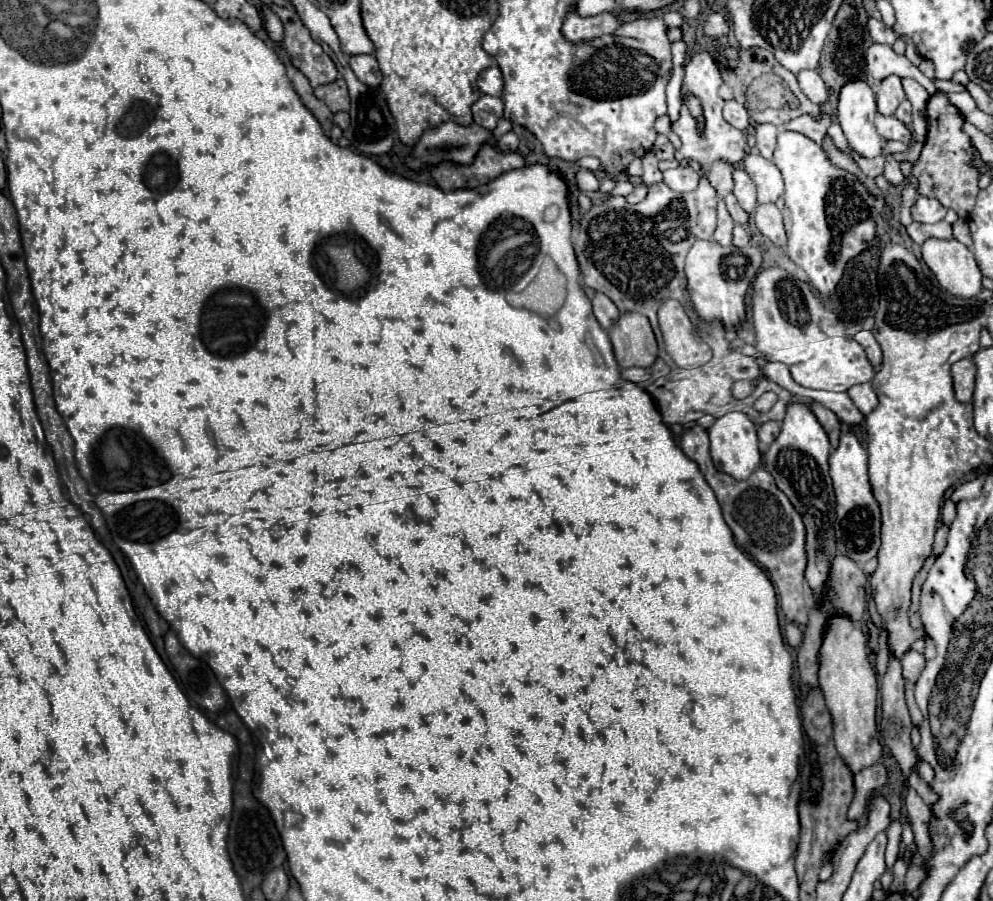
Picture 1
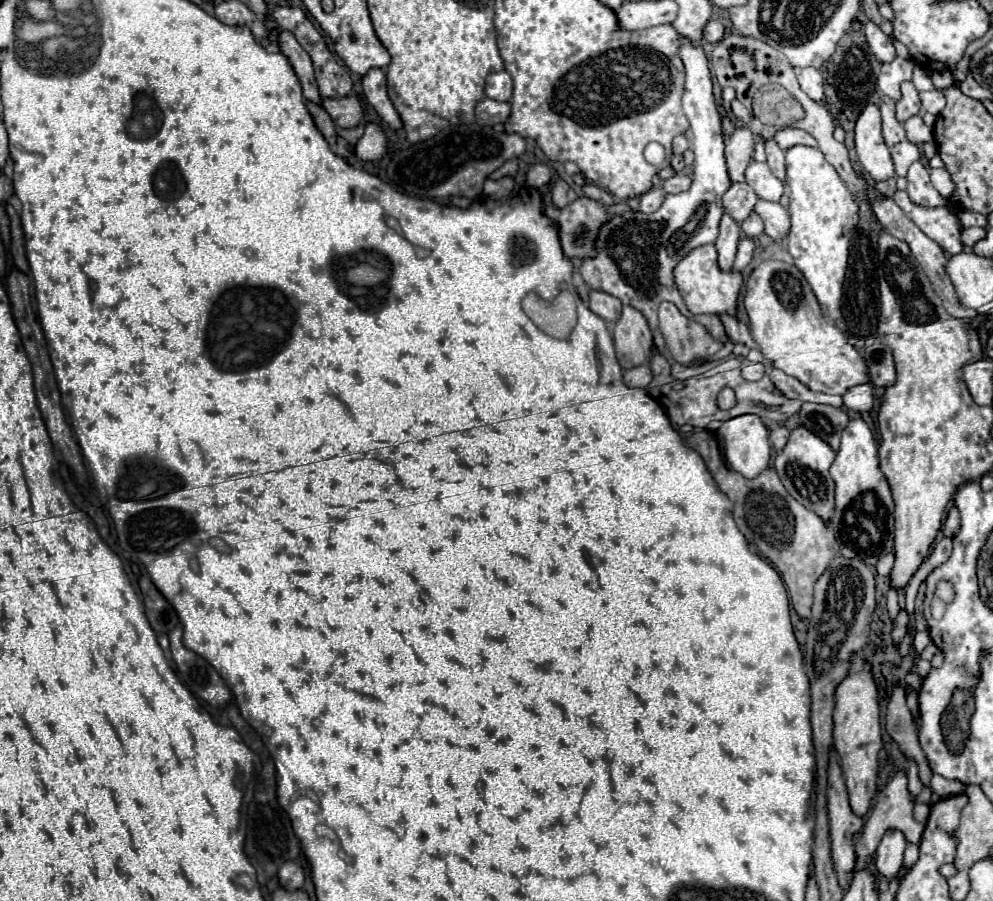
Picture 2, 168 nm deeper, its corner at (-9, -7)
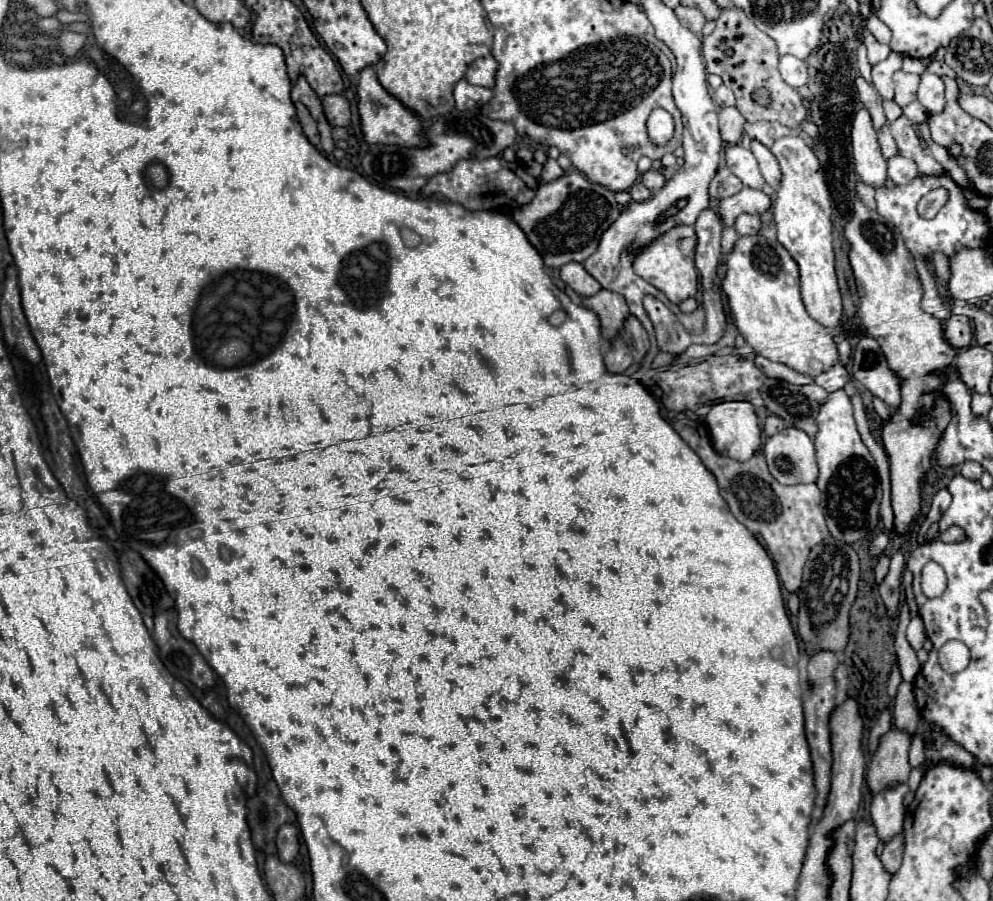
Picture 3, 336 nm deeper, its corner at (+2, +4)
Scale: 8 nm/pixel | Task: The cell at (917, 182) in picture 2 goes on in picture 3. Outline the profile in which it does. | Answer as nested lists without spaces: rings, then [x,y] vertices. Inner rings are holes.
[[[893,156],[887,162],[889,162],[889,178],[895,184],[909,184],[909,180],[913,180],[919,174],[917,164],[913,164],[913,160],[907,160],[903,156]]]

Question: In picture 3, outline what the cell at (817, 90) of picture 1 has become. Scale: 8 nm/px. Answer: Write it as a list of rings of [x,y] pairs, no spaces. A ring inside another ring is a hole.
[[[781,56],[779,58],[779,72],[781,72],[783,80],[793,88],[807,84],[807,66],[803,60],[799,60],[795,56]]]

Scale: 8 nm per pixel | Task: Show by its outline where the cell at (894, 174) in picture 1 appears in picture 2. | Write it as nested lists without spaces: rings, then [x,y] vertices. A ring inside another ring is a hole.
[[[904,141],[904,143],[898,143],[892,147],[892,161],[896,165],[896,175],[898,177],[906,177],[908,173],[908,167],[920,159],[920,149],[916,145],[912,145],[910,141]]]

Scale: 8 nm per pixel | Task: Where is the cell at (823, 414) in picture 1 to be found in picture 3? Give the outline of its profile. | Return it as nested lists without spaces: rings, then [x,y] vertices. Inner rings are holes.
[[[767,378],[759,388],[759,394],[771,414],[783,418],[789,426],[801,428],[809,436],[815,436],[815,418],[821,402],[827,398],[827,392],[821,386],[795,386],[785,380]]]

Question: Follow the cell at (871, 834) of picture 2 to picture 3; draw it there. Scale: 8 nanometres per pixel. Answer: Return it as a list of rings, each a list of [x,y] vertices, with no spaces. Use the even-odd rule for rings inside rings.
[[[891,728],[879,738],[879,746],[867,768],[867,784],[873,794],[893,784],[907,782],[911,772],[911,766],[907,762],[909,746],[911,734],[899,728]]]

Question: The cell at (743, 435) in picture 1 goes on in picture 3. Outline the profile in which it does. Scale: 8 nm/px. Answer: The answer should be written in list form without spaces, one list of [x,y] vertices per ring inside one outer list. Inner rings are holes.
[[[719,402],[705,422],[715,450],[733,460],[749,460],[761,446],[761,428],[751,402]]]

